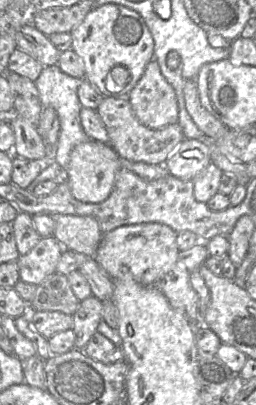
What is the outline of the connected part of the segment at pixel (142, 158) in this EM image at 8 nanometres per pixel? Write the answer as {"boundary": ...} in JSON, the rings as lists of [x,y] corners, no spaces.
{"boundary":[[[104,97],[95,111],[106,128],[109,137],[108,144],[120,158],[129,161],[162,165],[185,139],[178,123],[159,130],[142,125],[134,115],[127,98]]]}

